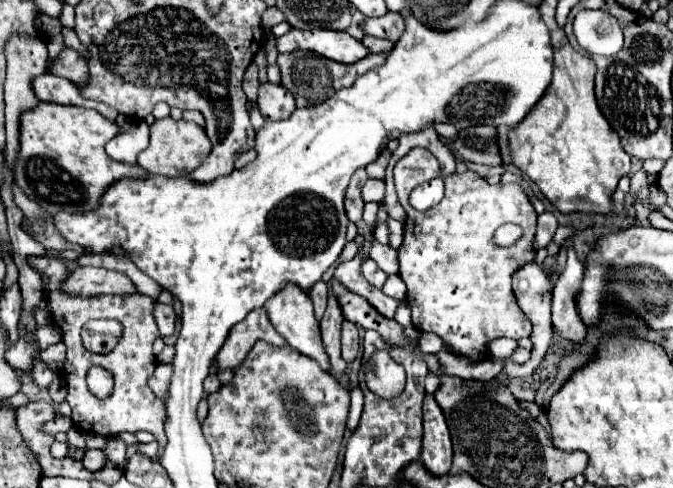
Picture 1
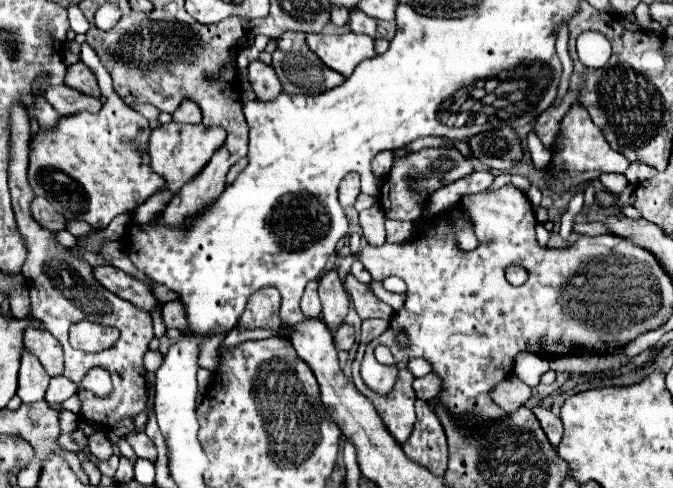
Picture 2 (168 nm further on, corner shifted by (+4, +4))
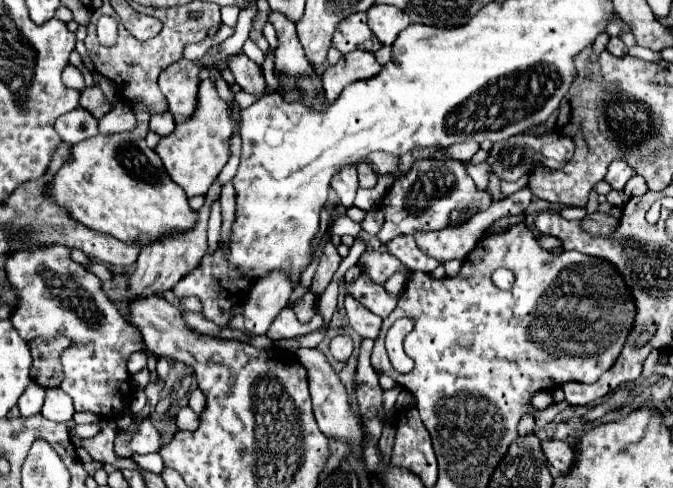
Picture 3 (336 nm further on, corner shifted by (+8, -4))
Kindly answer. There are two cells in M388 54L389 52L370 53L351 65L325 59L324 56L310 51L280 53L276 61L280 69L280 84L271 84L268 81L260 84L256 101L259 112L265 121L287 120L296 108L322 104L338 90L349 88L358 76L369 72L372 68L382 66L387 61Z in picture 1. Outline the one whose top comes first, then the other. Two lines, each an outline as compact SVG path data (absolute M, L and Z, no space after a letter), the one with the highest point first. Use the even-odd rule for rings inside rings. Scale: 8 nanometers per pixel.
M296 51L292 53L280 53L276 64L280 69L280 84L294 96L296 108L316 106L328 100L338 90L349 88L355 83L355 79L369 72L372 68L378 68L387 61L389 52L370 53L364 59L357 60L354 64L337 63L335 60L325 59L310 51Z
M268 81L260 84L256 102L265 121L287 120L296 110L293 94L289 93L283 85L271 84Z

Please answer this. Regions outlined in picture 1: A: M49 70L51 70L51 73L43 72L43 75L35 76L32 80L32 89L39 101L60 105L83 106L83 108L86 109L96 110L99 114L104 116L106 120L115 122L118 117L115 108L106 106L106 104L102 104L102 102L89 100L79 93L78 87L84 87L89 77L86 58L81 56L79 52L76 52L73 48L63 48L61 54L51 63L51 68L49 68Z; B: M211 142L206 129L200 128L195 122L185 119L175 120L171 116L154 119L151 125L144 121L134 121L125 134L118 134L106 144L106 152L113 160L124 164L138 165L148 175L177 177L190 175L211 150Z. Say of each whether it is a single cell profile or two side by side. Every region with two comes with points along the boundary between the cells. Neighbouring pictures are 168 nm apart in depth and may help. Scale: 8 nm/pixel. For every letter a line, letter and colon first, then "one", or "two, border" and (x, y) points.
A: two, border (51, 73), (68, 78), (77, 87)
B: two, border (149, 125), (148, 143), (136, 156), (138, 164)

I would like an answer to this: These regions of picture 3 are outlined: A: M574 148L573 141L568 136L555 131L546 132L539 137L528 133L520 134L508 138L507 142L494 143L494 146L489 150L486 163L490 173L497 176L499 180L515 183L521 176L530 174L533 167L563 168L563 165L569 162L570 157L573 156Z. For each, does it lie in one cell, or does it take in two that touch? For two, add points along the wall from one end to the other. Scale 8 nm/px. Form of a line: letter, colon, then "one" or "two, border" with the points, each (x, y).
A: one

